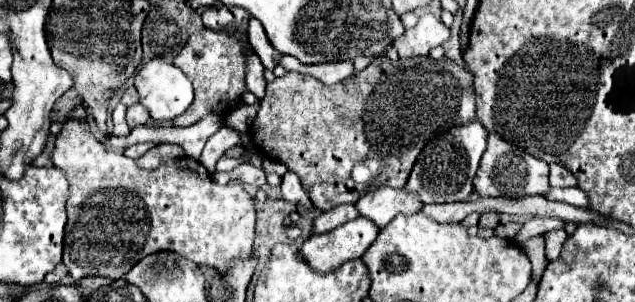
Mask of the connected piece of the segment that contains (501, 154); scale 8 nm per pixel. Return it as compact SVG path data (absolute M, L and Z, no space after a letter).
M489 133L487 149L481 157L479 171L473 179L475 191L481 197L523 197L523 195L543 195L549 189L549 165L541 159L531 157L527 151L517 149L513 143L499 139L497 133Z

